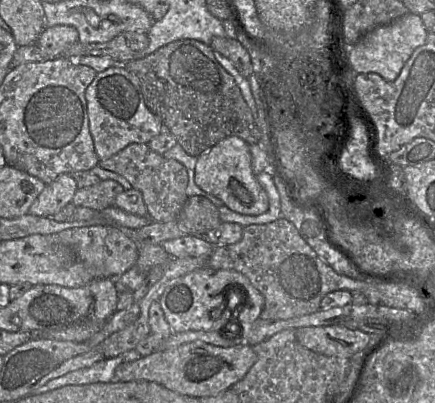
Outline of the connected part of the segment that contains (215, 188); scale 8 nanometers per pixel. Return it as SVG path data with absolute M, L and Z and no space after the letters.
M226 137L198 156L194 180L203 191L220 199L234 212L257 216L269 208L267 193L258 183L252 170L250 145L239 137Z

